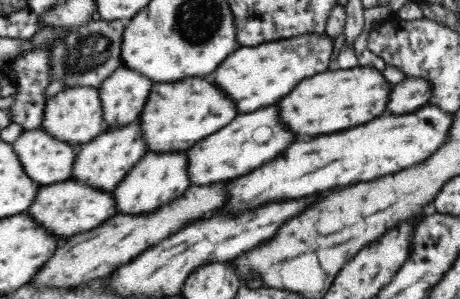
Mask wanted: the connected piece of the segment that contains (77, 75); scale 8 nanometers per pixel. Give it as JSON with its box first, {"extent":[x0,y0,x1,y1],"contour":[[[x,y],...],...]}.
{"extent":[50,21,126,87],"contour":[[[89,21],[75,28],[62,42],[57,42],[50,51],[50,80],[62,81],[67,87],[99,87],[111,73],[123,65],[121,44],[126,21]]]}

